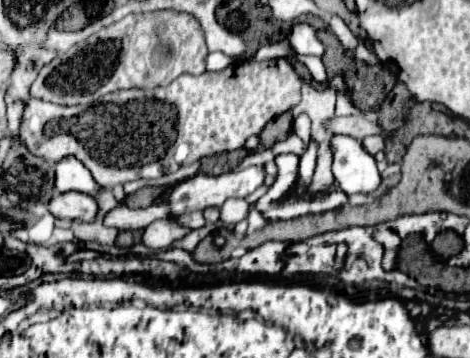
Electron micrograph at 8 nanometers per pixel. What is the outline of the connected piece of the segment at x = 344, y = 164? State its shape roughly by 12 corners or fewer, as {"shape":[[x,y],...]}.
{"shape":[[333,134],[335,186],[369,194],[381,178],[361,140]]}

